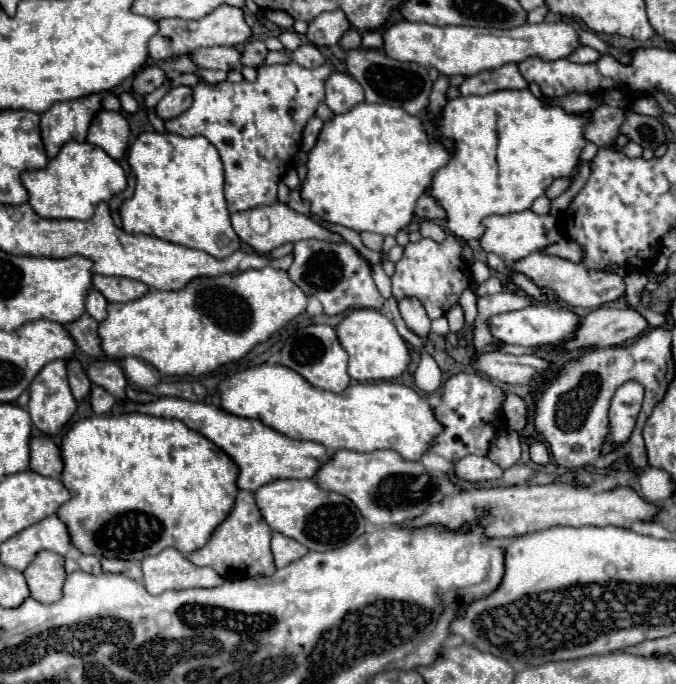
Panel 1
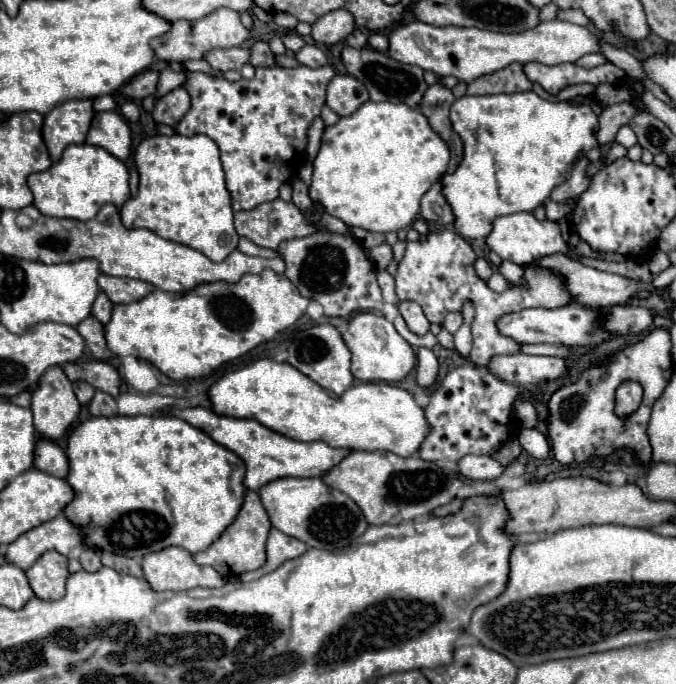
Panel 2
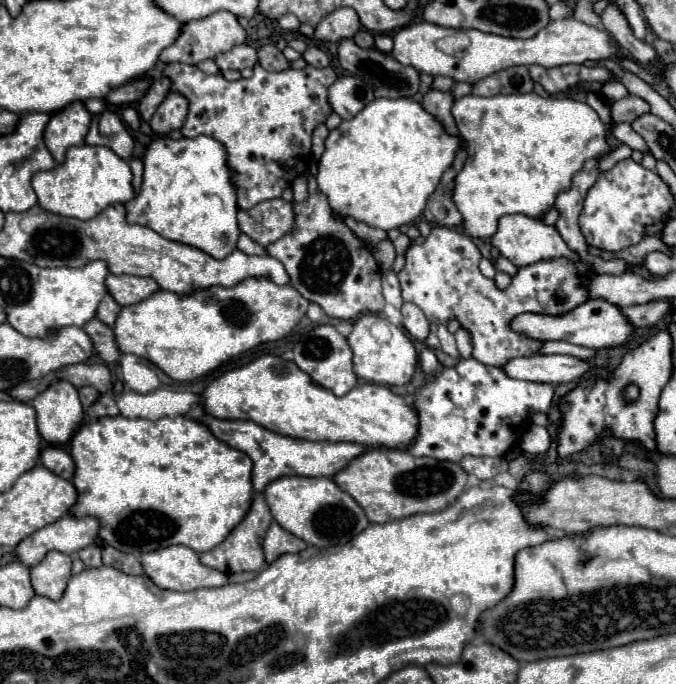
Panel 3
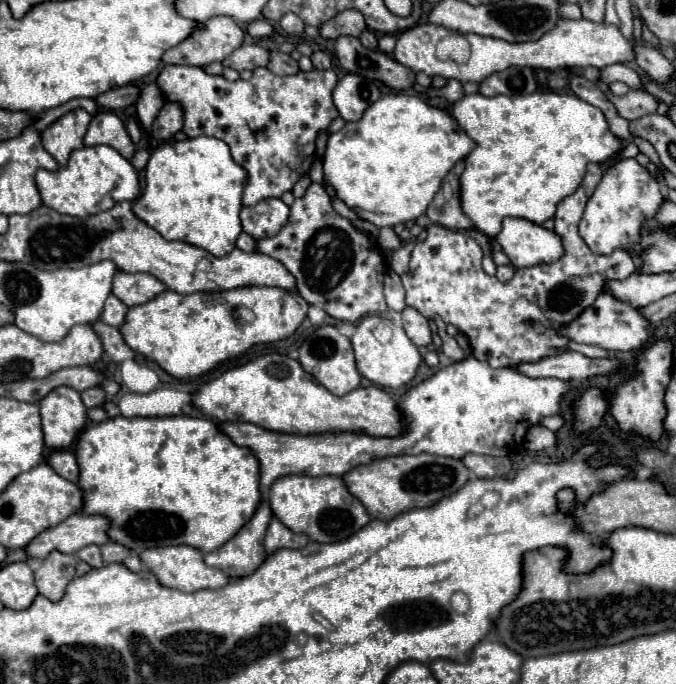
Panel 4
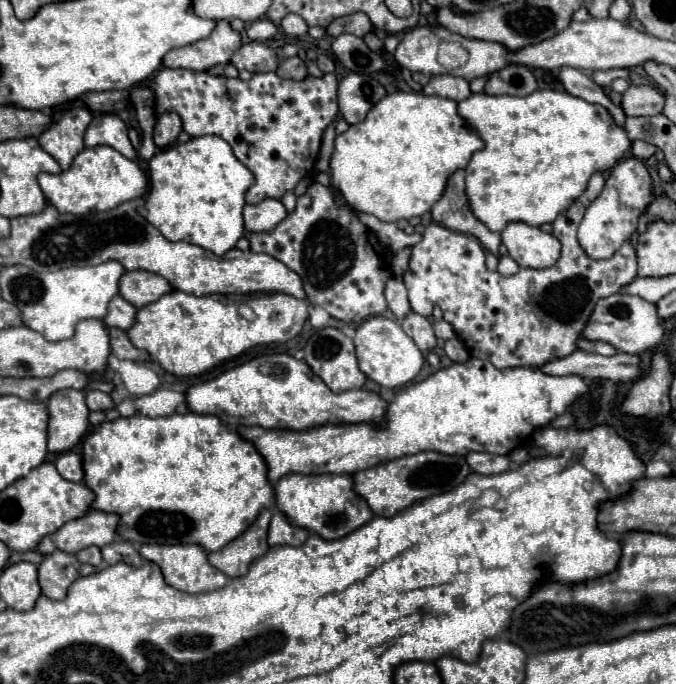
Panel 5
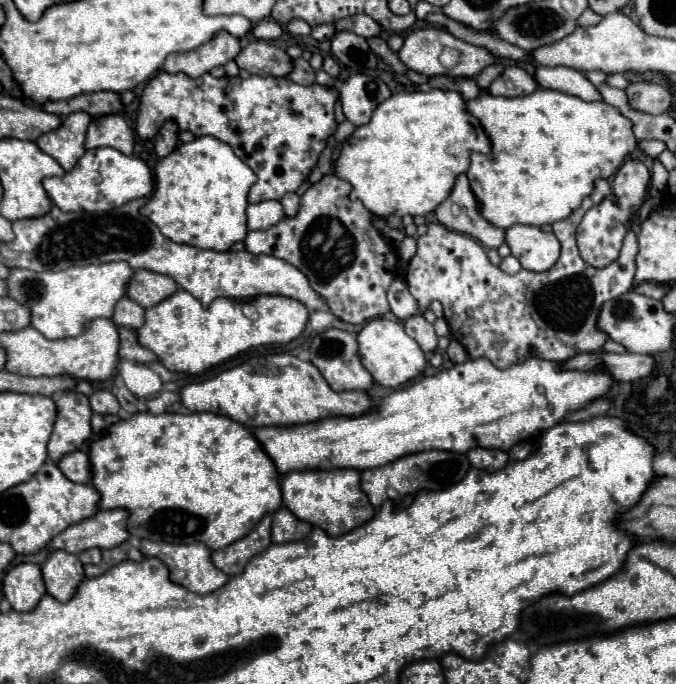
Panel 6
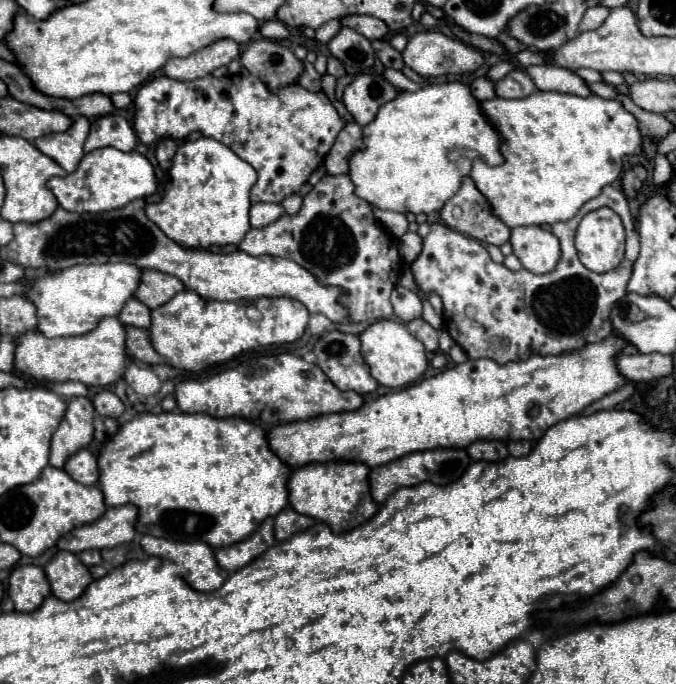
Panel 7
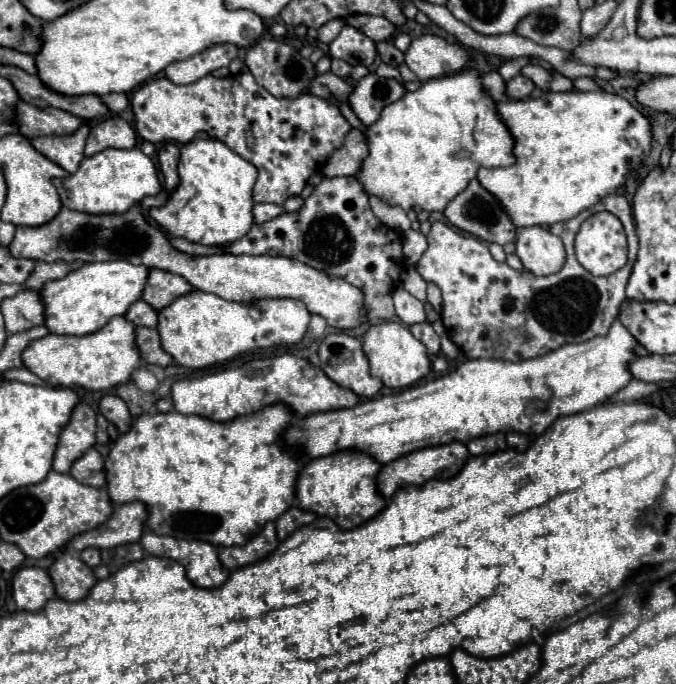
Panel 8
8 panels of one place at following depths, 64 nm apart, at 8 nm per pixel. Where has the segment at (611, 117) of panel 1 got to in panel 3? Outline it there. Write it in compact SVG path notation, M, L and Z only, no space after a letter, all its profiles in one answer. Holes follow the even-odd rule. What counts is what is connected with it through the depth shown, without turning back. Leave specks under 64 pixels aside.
M628 94L626 98L612 102L612 120L614 122L634 122L638 116L650 112L650 104L638 96Z

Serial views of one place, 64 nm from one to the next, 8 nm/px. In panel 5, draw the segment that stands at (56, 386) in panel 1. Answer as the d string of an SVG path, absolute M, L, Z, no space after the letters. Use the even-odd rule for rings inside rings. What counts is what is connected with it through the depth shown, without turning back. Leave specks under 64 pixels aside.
M60 390L48 398L48 450L62 454L76 448L90 430L86 396L80 390Z

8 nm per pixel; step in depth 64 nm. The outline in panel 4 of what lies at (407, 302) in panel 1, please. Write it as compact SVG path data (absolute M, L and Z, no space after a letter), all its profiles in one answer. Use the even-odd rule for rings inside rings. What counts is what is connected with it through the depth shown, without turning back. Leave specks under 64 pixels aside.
M404 308L402 312L402 326L404 332L408 334L408 338L418 346L418 348L426 348L432 344L432 330L428 320L414 308Z

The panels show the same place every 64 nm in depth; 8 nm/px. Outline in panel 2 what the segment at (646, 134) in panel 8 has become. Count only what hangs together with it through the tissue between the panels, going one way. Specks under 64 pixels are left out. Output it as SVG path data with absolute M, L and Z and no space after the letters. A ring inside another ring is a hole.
M536 92L462 96L452 104L450 120L464 142L464 160L454 174L448 174L444 194L448 194L448 202L452 202L452 210L456 210L456 232L468 240L486 238L498 216L534 212L538 206L544 206L550 192L568 178L574 160L580 160L588 150L598 146L598 116L588 104L548 102Z

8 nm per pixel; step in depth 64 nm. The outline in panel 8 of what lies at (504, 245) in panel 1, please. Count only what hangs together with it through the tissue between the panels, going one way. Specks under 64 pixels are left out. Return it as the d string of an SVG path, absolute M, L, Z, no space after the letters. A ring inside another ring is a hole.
M542 226L518 228L516 254L524 268L536 276L556 274L566 262L562 240Z

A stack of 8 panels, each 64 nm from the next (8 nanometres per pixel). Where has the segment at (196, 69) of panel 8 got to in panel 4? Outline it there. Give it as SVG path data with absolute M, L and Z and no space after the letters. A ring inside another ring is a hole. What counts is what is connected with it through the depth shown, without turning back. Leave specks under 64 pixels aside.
M210 18L204 22L204 30L196 30L196 34L180 42L180 46L166 50L162 62L204 68L212 62L222 62L242 44L242 40L244 32L232 18Z

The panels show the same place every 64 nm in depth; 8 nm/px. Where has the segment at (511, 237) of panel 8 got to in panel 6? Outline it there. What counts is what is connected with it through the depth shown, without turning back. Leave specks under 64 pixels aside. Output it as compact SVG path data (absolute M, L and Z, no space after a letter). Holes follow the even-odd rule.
M466 174L458 176L452 194L436 208L436 218L446 228L462 234L466 232L488 248L498 248L504 242L506 230L496 228L482 216L480 202L472 192Z

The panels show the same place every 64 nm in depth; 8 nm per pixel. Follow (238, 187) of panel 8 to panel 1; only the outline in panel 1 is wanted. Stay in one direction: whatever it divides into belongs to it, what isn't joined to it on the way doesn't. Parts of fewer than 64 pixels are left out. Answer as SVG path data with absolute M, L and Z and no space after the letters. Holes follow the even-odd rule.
M140 134L128 150L128 164L136 176L134 198L124 200L120 206L122 228L130 234L152 234L156 238L202 250L214 258L226 258L240 248L240 238L232 230L230 212L224 198L224 170L218 150L204 138L192 136L184 138L178 134Z

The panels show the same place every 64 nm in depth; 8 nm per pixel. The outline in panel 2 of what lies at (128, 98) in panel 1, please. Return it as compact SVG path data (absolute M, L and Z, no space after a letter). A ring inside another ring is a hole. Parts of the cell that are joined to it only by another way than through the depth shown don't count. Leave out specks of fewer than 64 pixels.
M132 100L125 101L121 107L120 112L124 119L129 123L136 123L140 117L139 106Z

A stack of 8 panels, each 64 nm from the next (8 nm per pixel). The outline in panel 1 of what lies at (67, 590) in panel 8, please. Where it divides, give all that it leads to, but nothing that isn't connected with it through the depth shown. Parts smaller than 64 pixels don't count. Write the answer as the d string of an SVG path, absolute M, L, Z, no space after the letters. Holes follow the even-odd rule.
M42 550L34 562L24 570L30 594L42 604L52 604L62 598L62 584L66 578L64 558L56 552Z

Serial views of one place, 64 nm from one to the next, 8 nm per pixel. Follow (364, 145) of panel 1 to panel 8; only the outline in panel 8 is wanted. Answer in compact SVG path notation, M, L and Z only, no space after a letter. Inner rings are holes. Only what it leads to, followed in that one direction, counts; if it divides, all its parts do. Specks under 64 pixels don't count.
M462 70L452 76L432 78L424 82L418 90L408 92L400 102L386 106L380 120L366 128L370 154L362 164L358 180L362 180L366 194L376 194L388 204L402 206L404 210L416 212L442 212L450 200L454 200L472 178L476 178L482 166L512 166L514 156L514 136L506 122L498 114L498 106L490 92L482 86L478 70Z

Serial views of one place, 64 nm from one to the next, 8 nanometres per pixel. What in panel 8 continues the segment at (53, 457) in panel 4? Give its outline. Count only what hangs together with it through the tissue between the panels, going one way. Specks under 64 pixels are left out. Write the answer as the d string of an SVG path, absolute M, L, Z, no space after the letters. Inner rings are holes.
M90 448L80 460L72 464L70 474L86 486L106 486L106 468L104 458L96 448Z

